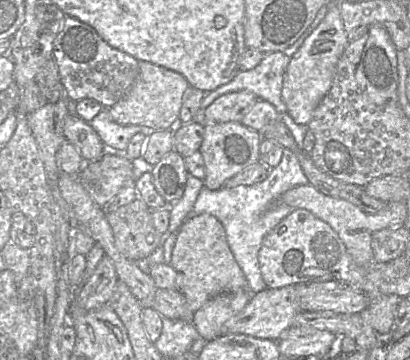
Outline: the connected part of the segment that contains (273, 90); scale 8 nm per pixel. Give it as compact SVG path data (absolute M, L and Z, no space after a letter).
M283 52L265 54L255 68L239 71L227 84L207 92L201 102L200 112L221 95L236 91L249 91L258 100L269 102L279 114L286 112L281 93L283 75L289 61L290 58Z

